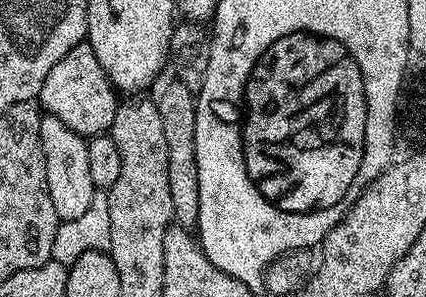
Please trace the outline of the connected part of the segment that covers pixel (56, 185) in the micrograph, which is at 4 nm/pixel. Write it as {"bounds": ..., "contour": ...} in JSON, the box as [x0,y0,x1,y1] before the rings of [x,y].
{"bounds":[39,114,97,221],"contour":[[[44,114],[39,120],[39,132],[41,133],[41,153],[45,153],[45,181],[49,185],[49,198],[53,201],[53,209],[60,221],[81,217],[85,209],[96,206],[97,189],[93,185],[93,176],[89,174],[89,149],[87,139],[82,135],[73,133],[69,125],[57,121],[57,117]]]}

